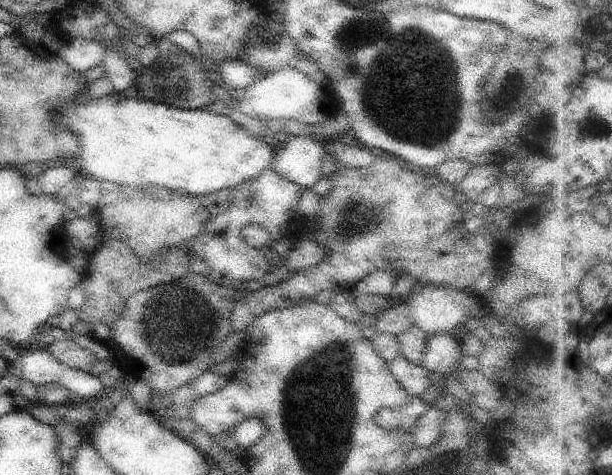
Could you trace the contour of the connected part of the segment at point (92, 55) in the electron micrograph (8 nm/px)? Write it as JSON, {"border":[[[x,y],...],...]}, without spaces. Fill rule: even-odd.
{"border":[[[75,37],[62,44],[58,56],[73,70],[85,74],[91,68],[102,64],[105,58],[105,46],[98,40]]]}

